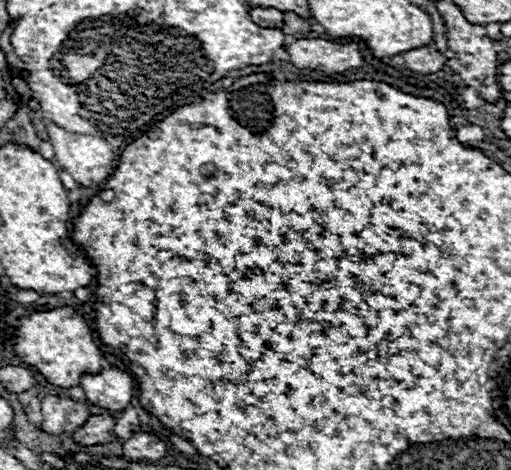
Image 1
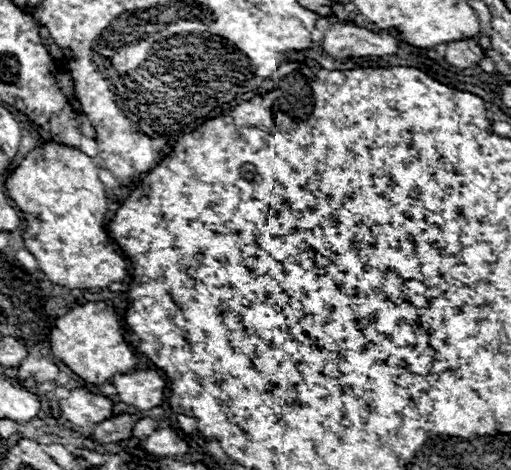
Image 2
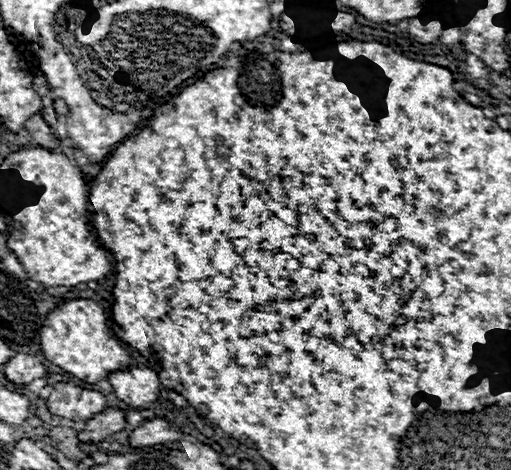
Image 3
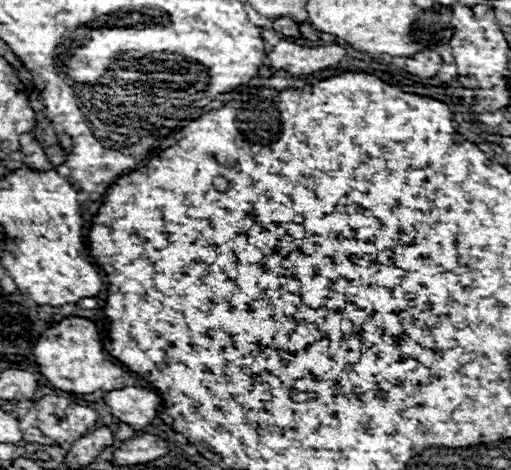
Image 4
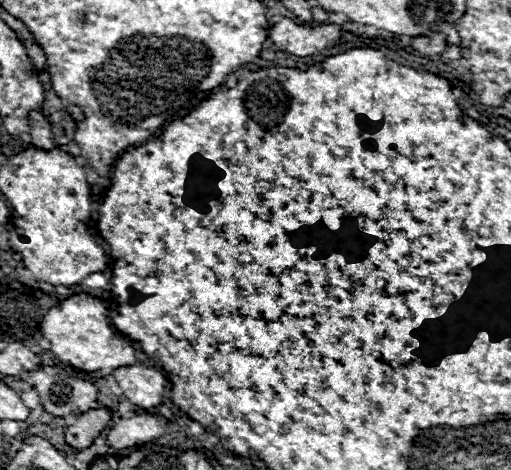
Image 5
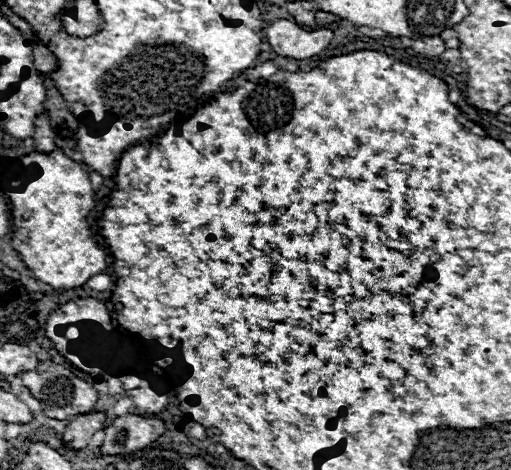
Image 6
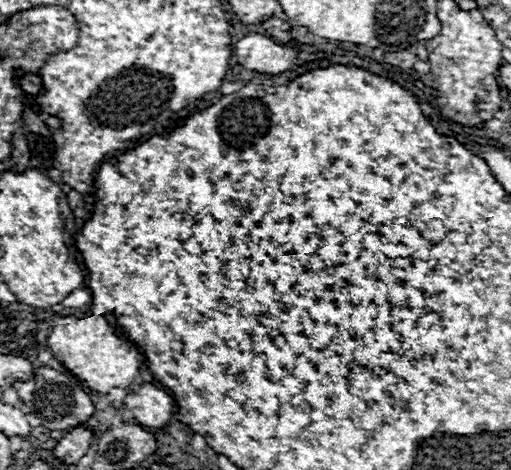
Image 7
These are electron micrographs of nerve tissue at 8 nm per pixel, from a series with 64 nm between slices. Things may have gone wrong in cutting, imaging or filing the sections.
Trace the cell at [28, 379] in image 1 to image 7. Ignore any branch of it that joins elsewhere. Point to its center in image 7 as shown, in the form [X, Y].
[3, 369]

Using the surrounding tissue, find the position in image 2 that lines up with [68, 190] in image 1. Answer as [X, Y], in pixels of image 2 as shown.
[105, 184]

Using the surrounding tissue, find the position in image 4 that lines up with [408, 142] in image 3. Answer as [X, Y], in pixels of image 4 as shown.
[406, 175]

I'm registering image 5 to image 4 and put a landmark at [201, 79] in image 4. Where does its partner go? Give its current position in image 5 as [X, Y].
[207, 55]

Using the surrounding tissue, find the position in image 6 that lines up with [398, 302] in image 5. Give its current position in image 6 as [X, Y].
[398, 302]

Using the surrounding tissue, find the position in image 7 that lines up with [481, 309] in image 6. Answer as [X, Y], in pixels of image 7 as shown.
[478, 314]

